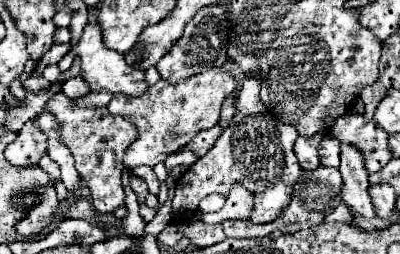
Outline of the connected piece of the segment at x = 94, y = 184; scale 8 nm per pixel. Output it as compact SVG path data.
M55 93L47 101L45 109L49 109L49 113L61 121L61 141L65 141L71 155L75 157L77 173L91 191L93 207L103 215L111 213L125 201L121 187L123 153L139 137L137 127L121 115L109 115L107 107L79 107L63 93Z

